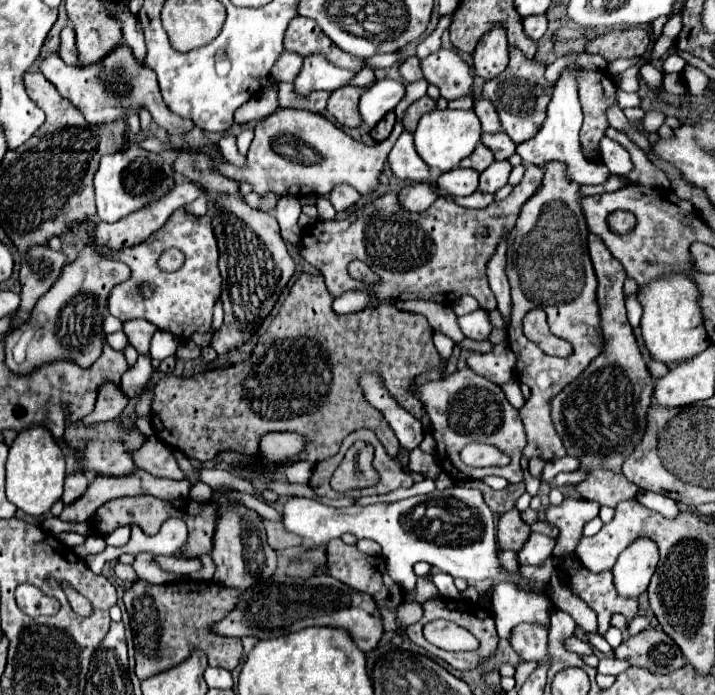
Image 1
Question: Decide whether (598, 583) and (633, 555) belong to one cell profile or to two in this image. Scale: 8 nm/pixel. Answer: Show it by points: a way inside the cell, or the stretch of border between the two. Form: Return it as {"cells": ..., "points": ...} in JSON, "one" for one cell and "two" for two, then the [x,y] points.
{"cells":"two","points":[[610,569],[611,573],[613,574],[613,583],[616,592],[620,596],[623,596],[624,598],[638,599]]}

